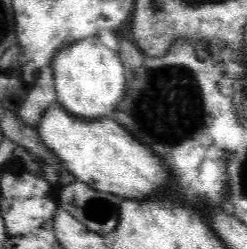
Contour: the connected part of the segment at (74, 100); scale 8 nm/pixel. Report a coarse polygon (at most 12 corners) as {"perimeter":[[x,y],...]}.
{"perimeter":[[98,36],[51,58],[56,102],[109,116],[128,72]]}

